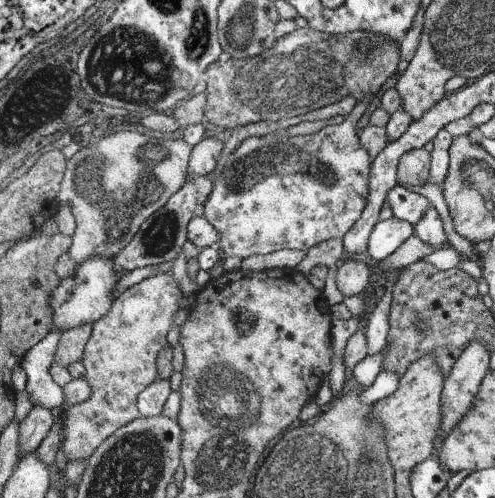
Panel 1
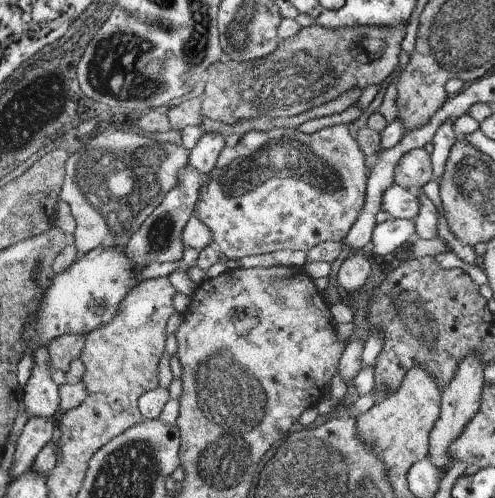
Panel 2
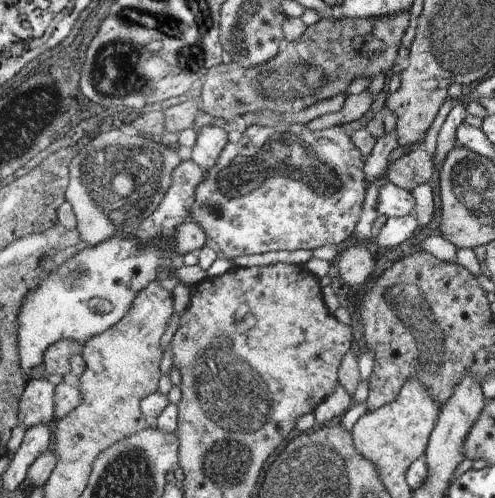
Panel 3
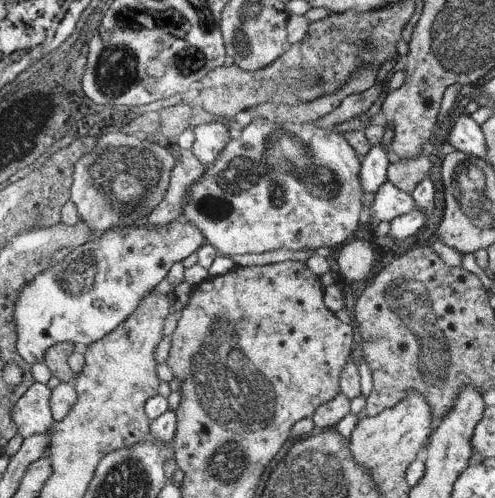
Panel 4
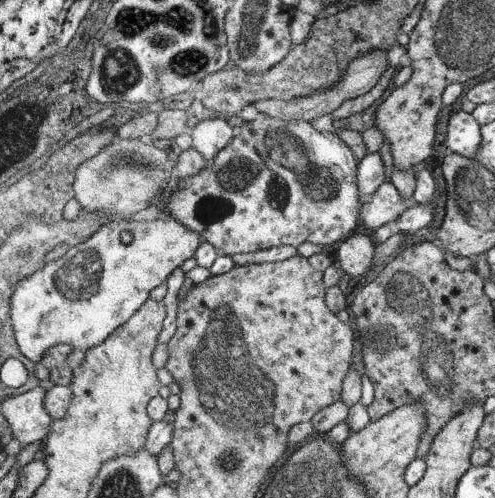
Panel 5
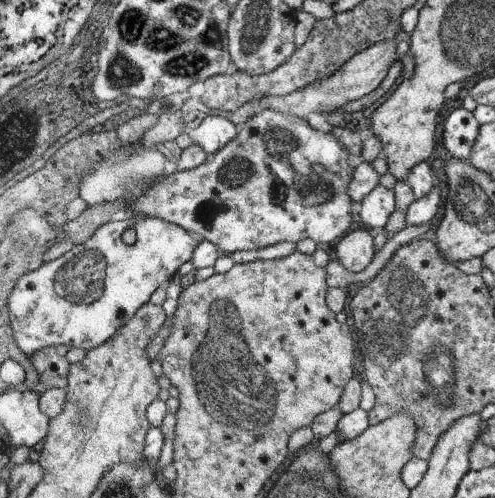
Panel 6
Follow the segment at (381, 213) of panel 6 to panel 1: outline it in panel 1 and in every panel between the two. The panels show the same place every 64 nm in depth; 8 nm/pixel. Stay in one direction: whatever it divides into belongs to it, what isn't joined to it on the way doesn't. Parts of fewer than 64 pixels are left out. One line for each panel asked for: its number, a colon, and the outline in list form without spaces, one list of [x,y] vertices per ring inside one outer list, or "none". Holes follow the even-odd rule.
1: [[[397,184],[387,192],[387,204],[389,204],[389,210],[393,212],[393,218],[405,220],[411,226],[415,226],[431,208],[431,202],[427,202],[423,196],[415,192],[405,190],[401,184]]]
2: [[[397,184],[389,186],[381,198],[381,210],[385,210],[393,220],[413,220],[419,212],[419,198],[413,190],[405,190]]]
3: [[[387,182],[379,188],[375,210],[377,210],[377,214],[385,216],[387,220],[405,218],[407,214],[413,214],[413,208],[415,208],[415,200],[413,200],[411,192],[401,190],[391,182]]]
4: [[[385,182],[373,194],[371,206],[367,208],[369,222],[365,224],[375,228],[379,222],[393,222],[395,218],[411,212],[413,208],[415,208],[415,200],[409,194],[399,190],[395,184]]]
5: [[[381,184],[369,202],[359,206],[359,222],[365,230],[377,230],[383,224],[391,224],[411,206],[411,200],[403,200],[393,184]]]

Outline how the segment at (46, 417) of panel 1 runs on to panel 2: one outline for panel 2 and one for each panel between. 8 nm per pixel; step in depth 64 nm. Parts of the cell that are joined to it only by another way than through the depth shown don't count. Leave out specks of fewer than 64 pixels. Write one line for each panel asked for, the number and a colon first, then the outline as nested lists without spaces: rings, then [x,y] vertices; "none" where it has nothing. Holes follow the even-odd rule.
2: [[[31,418],[27,420],[17,446],[15,446],[15,460],[9,468],[9,478],[15,482],[21,474],[25,474],[31,466],[37,454],[57,436],[57,428],[53,418]]]

